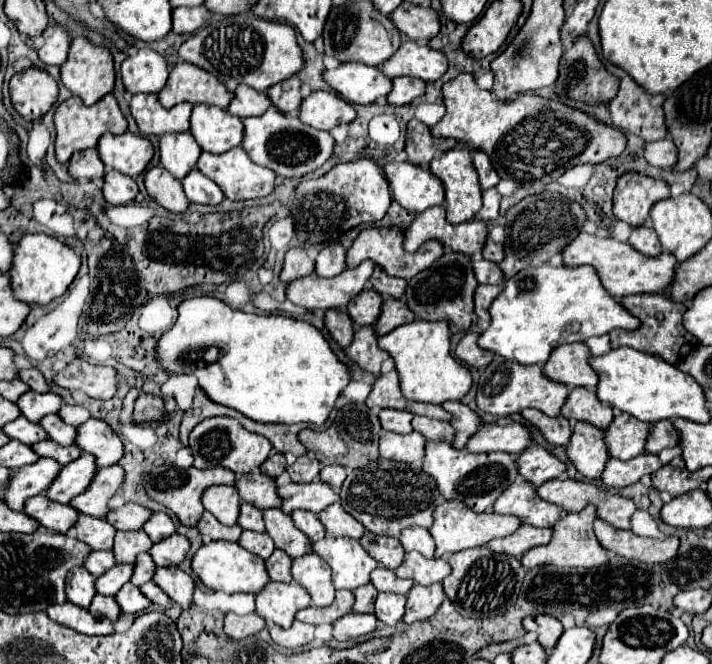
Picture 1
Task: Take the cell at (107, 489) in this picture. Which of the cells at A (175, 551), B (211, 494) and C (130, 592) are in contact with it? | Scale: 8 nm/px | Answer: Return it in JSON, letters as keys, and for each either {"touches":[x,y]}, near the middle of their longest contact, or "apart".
{"A":"apart","B":"apart","C":"apart"}

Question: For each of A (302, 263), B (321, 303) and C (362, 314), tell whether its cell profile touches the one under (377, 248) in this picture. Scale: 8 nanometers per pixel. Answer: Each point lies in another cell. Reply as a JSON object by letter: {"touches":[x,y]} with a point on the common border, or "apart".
{"A":"apart","B":{"touches":[361,263]},"C":"apart"}

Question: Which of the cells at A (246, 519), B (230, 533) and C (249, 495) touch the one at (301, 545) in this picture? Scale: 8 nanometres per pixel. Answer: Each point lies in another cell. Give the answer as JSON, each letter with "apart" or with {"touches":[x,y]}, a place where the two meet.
{"A":{"touches":[263,521]},"B":"apart","C":{"touches":[270,508]}}

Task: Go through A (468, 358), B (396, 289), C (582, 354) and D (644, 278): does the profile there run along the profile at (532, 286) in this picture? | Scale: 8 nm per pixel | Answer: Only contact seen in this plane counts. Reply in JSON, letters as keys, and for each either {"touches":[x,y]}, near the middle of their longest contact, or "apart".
{"A":{"touches":[481,347]},"B":"apart","C":{"touches":[558,346]},"D":{"touches":[596,275]}}

